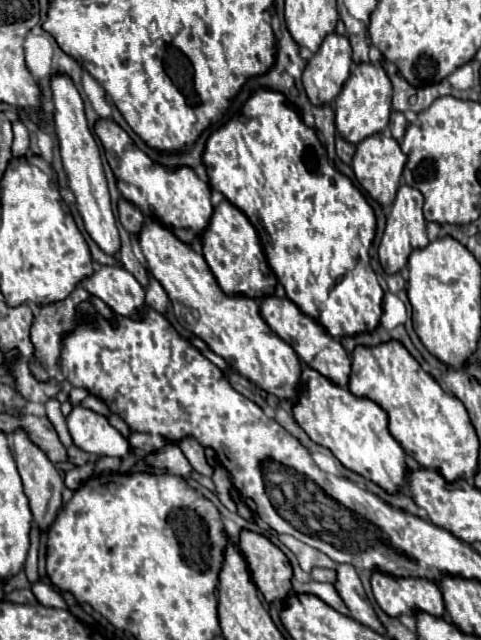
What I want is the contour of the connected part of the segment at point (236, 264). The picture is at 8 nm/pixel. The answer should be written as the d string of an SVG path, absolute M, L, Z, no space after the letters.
M223 199L215 207L207 229L199 235L199 239L203 245L203 257L211 273L215 275L219 287L227 295L247 295L253 299L261 299L275 291L277 279L267 265L259 235L255 227L249 223L249 219L245 217L245 213L237 209L233 203Z

